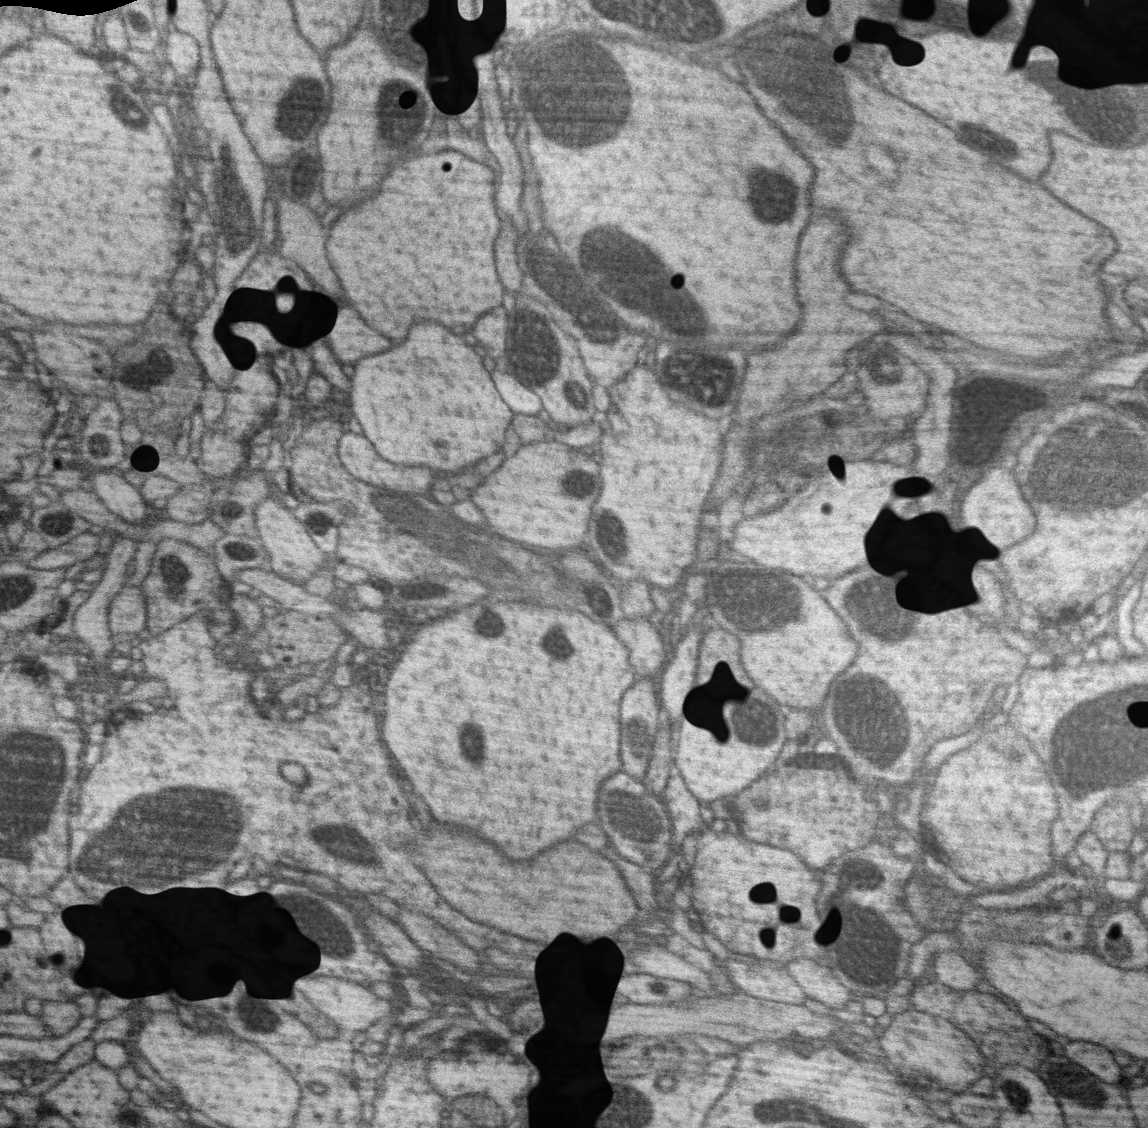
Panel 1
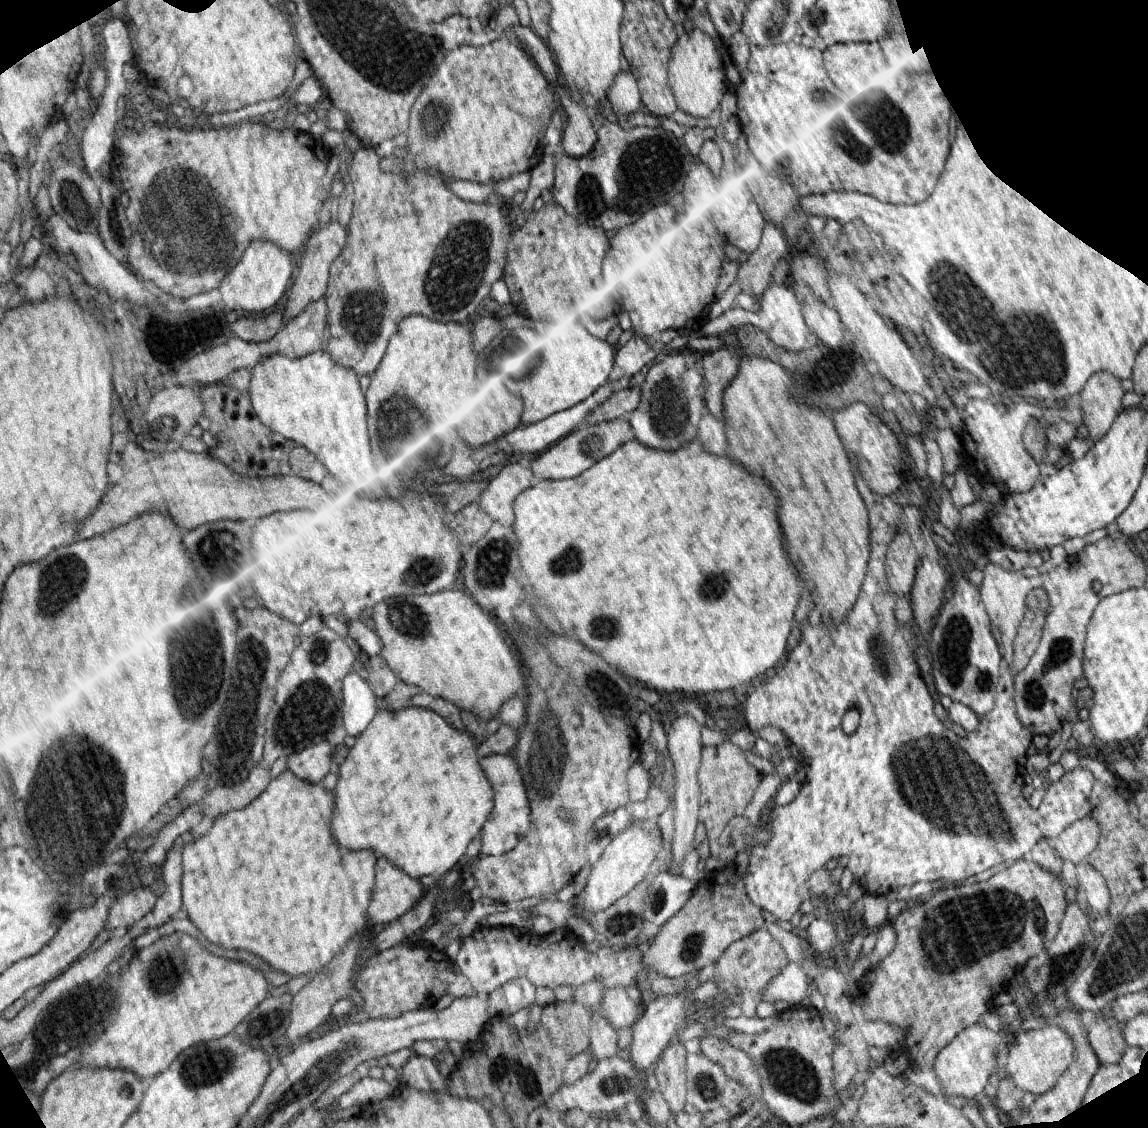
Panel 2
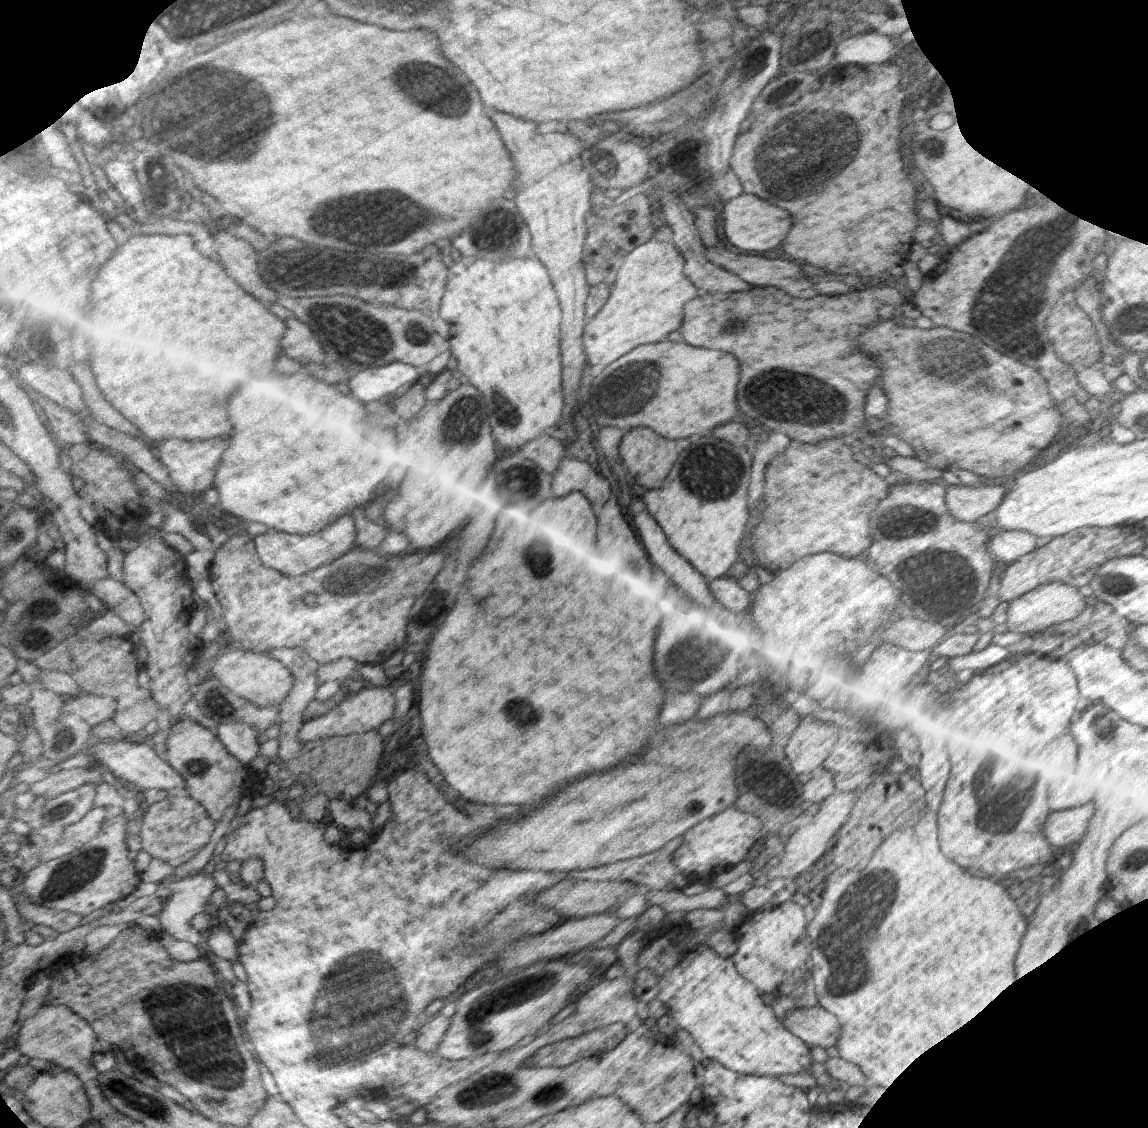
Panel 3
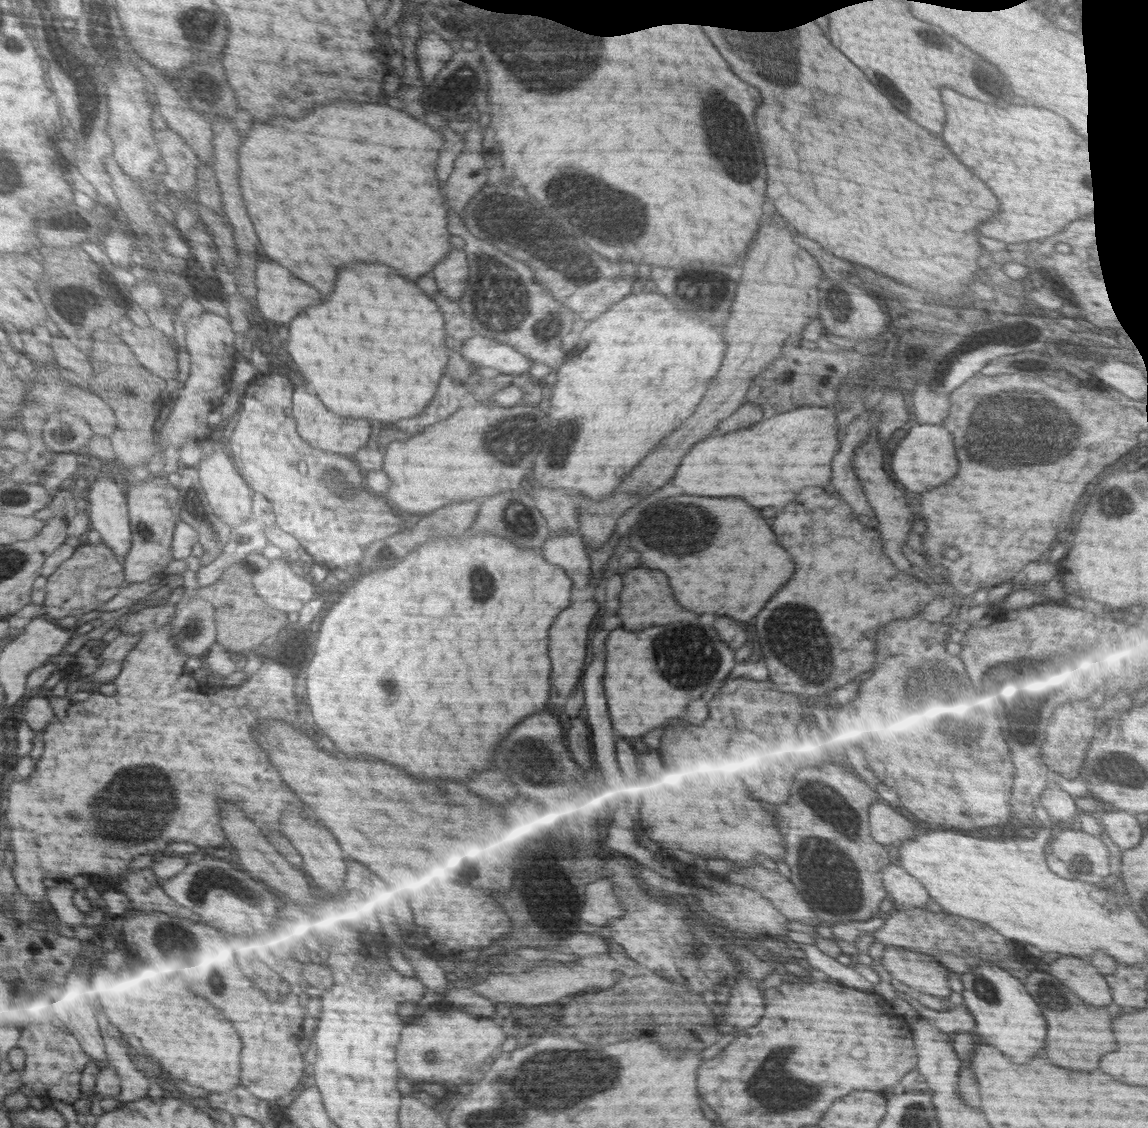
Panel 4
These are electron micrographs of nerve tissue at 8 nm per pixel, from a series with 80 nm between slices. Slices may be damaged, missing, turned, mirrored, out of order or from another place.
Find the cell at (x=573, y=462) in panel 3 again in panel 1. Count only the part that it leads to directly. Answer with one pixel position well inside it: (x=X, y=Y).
(x=645, y=643)

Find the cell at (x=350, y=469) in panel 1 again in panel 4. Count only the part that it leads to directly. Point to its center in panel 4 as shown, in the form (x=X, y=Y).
(x=314, y=424)

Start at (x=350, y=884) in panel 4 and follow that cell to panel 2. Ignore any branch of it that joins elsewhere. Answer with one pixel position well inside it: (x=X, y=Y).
(x=952, y=807)

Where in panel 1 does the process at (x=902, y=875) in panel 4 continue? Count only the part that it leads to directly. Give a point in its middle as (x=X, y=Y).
(x=954, y=970)

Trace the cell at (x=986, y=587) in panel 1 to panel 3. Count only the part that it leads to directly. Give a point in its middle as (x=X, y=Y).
(x=760, y=272)

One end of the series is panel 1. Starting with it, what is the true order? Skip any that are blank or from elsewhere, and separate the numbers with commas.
1, 2, 3, 4

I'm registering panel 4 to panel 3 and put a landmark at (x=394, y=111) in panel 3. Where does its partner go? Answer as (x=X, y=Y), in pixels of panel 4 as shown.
(x=694, y=139)

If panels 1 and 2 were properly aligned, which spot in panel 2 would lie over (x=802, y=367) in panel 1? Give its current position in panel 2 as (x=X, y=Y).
(x=188, y=480)

